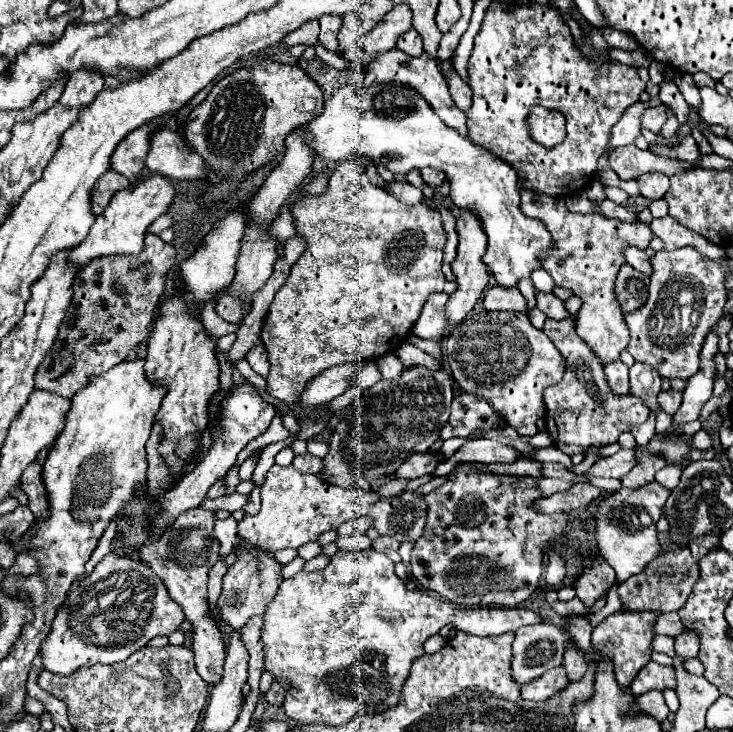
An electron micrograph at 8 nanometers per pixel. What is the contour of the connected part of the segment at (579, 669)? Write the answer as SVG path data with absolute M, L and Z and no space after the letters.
M573 642L567 646L563 664L565 664L565 670L567 670L569 682L581 680L583 674L585 674L585 670L587 670L587 658L583 656L583 652L581 652Z

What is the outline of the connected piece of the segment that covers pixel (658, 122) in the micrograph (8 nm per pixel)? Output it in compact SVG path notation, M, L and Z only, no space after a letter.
M649 106L645 112L643 112L643 116L641 116L641 128L645 128L645 130L651 130L651 132L659 132L661 130L661 126L665 124L665 110L663 110L663 106Z

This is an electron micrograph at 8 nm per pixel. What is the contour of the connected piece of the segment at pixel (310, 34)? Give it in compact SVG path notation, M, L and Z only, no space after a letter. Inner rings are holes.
M305 22L299 30L287 34L287 38L283 38L287 42L287 46L295 46L295 44L305 44L311 46L317 40L317 30L315 30L315 22Z

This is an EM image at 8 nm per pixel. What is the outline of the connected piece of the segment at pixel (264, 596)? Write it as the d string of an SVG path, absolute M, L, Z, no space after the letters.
M237 538L237 560L229 566L227 574L223 576L223 592L219 596L219 608L223 614L223 622L239 630L251 616L261 616L269 602L275 598L279 590L279 576L281 576L281 562L273 558L269 550L255 550L251 542L243 542Z

